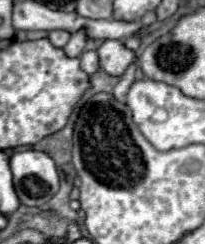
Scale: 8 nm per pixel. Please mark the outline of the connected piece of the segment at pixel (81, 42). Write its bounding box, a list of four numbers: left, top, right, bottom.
[63,30,87,58]

